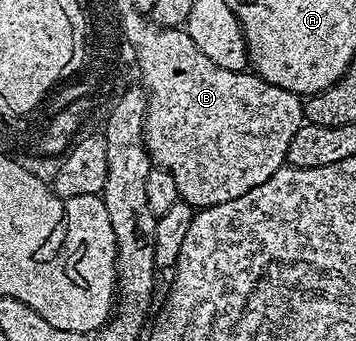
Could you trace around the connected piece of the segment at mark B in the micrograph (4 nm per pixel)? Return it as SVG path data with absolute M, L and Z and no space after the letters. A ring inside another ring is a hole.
M164 29L159 33L161 35L156 39L147 72L142 79L143 85L148 86L148 91L146 90L147 107L144 110L144 145L148 150L151 162L171 175L180 199L189 203L193 209L213 207L222 205L226 201L234 201L234 197L242 197L242 193L249 193L250 189L254 189L256 185L262 185L262 181L266 181L278 168L285 166L290 140L306 122L301 96L278 89L255 73L231 71L222 69L222 65L214 65L214 61L210 61L210 57L206 57L206 53L202 53L202 49L194 45L194 41L190 41L187 31L183 29Z

